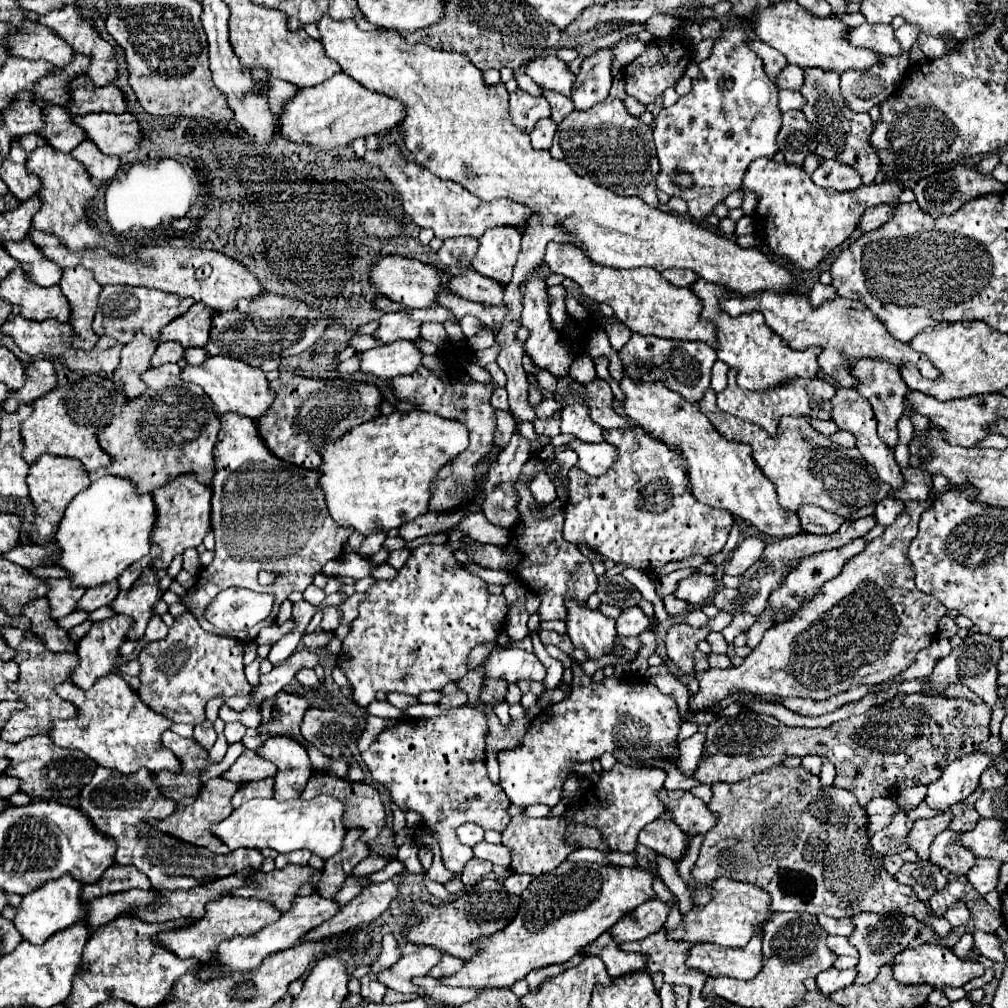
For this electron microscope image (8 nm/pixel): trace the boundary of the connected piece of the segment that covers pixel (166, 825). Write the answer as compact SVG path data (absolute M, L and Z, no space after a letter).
M222 776L210 778L204 784L204 788L202 788L202 792L200 792L200 796L198 796L198 800L194 804L190 804L190 806L182 806L180 804L168 818L164 818L164 820L152 820L150 824L154 828L162 830L162 832L168 832L168 834L184 840L184 842L190 842L190 844L196 844L196 846L206 846L214 854L230 854L232 850L226 844L220 844L220 840L216 840L216 836L212 836L210 826L232 814L232 810L234 810L234 806L232 806L232 794L236 794L238 788L242 788L240 782L230 782L230 780L224 780Z

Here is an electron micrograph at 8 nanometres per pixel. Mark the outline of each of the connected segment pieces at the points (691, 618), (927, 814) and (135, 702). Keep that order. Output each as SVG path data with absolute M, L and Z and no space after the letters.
M696 608L694 612L690 612L688 616L686 616L686 622L690 624L690 626L696 626L696 628L702 628L702 626L706 626L706 622L708 622L708 616L700 610L700 608Z
M922 800L914 812L908 812L908 818L910 818L910 820L918 820L918 818L932 818L932 816L942 814L942 812L944 812L944 810L930 808L930 806L926 804L926 800Z
M112 672L100 678L90 690L76 688L72 682L64 682L56 686L56 694L64 700L72 702L78 708L78 718L60 720L54 724L50 738L56 746L80 750L100 766L118 770L124 774L136 772L140 768L148 768L150 772L172 770L180 772L180 760L168 752L162 744L162 732L172 728L172 720L148 708L136 690L132 690L118 672Z

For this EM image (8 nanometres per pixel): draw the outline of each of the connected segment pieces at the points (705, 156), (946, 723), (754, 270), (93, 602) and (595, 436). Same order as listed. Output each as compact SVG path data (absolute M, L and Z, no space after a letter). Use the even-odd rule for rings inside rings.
M742 24L722 28L722 34L714 42L710 58L698 64L700 74L692 80L692 90L686 96L680 96L674 106L662 108L654 120L654 144L660 162L656 186L668 196L680 196L682 200L686 200L688 214L696 220L702 220L706 214L712 212L712 208L718 202L722 202L730 192L742 186L742 176L752 160L760 156L774 158L774 154L778 152L776 134L782 124L778 110L778 88L770 82L770 78L764 72L762 60L752 52L748 44L750 40ZM676 172L688 172L694 184L690 188L680 188L674 182Z
M900 694L880 706L872 706L866 714L850 716L846 720L834 722L828 728L790 728L780 724L774 716L750 712L750 714L738 714L730 718L718 718L708 726L706 732L706 756L700 760L698 770L694 774L696 780L702 784L714 784L714 782L736 782L750 778L752 774L764 772L772 766L782 764L790 756L806 756L806 754L818 754L828 756L830 762L836 766L836 786L848 788L854 792L854 796L864 806L868 800L876 796L896 796L906 788L912 788L916 784L932 784L932 780L938 780L944 772L944 768L952 762L962 758L964 754L970 754L990 738L990 718L992 708L986 702L972 702L968 698L946 698L936 694Z
M322 16L318 22L320 42L326 50L326 56L336 60L342 70L364 84L370 90L382 92L386 96L398 98L406 104L406 116L402 120L404 126L404 142L410 150L416 164L428 168L440 178L450 178L460 182L466 190L470 190L474 196L482 200L496 200L496 198L510 198L514 202L520 202L528 208L532 208L532 216L540 218L540 222L548 224L548 234L540 234L540 246L522 246L522 252L518 256L518 262L514 266L514 274L510 284L506 286L504 304L506 304L506 318L504 328L496 334L496 342L502 346L502 352L498 354L498 366L508 376L506 390L508 390L508 402L510 410L520 420L536 420L534 410L526 402L526 388L528 378L522 368L522 342L516 340L516 332L520 328L520 312L522 312L522 294L520 294L520 282L540 266L544 258L546 244L550 240L556 240L560 244L574 244L582 248L584 254L596 264L612 266L612 268L640 268L650 266L658 272L666 268L688 268L696 272L700 278L722 284L738 294L752 294L752 292L794 292L796 290L796 276L788 266L782 262L772 260L766 256L760 248L742 248L730 238L716 234L708 230L702 224L684 220L682 216L674 216L670 212L664 212L660 208L652 208L644 204L638 196L618 196L608 188L602 188L594 184L590 178L578 176L568 164L554 160L548 150L534 150L530 146L530 136L522 130L518 130L508 114L508 92L504 82L498 82L494 86L488 86L484 82L482 72L460 54L452 52L440 52L434 48L428 48L424 44L408 44L404 36L396 30L382 30L376 28L372 32L364 32L356 26L354 20L332 20L330 16Z
M112 580L108 584L100 584L96 588L88 588L86 594L80 598L80 604L78 604L78 610L86 610L86 612L92 612L96 608L102 608L102 606L108 606L116 596L118 596L120 588L118 588L118 580Z
M572 402L562 408L562 432L574 434L582 442L602 442L604 428L600 428L590 416L588 406Z

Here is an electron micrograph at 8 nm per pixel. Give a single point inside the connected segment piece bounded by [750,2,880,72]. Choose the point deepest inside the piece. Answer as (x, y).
(810, 42)

